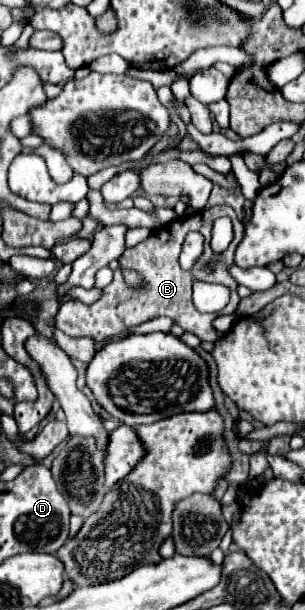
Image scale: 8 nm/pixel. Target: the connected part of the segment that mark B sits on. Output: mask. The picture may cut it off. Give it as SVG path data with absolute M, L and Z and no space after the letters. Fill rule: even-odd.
M217 205L217 207L205 209L201 213L177 217L171 223L167 223L165 227L157 229L153 235L149 235L137 247L131 247L131 249L127 249L123 253L121 267L141 275L141 279L143 279L143 287L141 289L133 289L133 287L129 287L125 283L123 269L115 271L115 279L103 289L103 297L97 303L85 305L79 299L67 299L59 307L59 313L55 317L55 321L57 321L55 325L57 325L57 329L61 329L69 337L93 337L99 343L99 341L105 341L105 339L109 341L109 339L127 335L129 329L133 329L133 327L137 327L137 325L141 325L145 321L151 321L155 317L165 315L165 317L171 317L177 325L181 325L185 331L195 333L201 341L217 341L223 335L213 327L213 321L219 315L233 315L237 311L239 301L241 301L241 297L237 295L237 287L239 285L229 275L229 267L233 265L233 255L235 255L235 249L241 243L241 239L243 239L243 221L235 215L235 211L229 205ZM225 215L231 217L231 221L235 225L235 239L229 245L229 249L223 253L223 257L221 257L219 265L215 267L215 271L209 275L209 273L203 271L203 265L207 261L211 261L211 257L213 257L211 247L209 247L211 225L213 225L213 221L217 217L225 217ZM189 231L201 233L205 237L205 243L203 243L203 253L197 259L195 267L191 271L183 271L181 265L179 265L179 253L181 253L185 235ZM193 281L209 281L209 283L223 283L223 285L227 285L231 289L231 301L229 301L227 309L223 309L221 313L201 313L201 311L197 311L195 305L193 305L193 299L191 299Z

